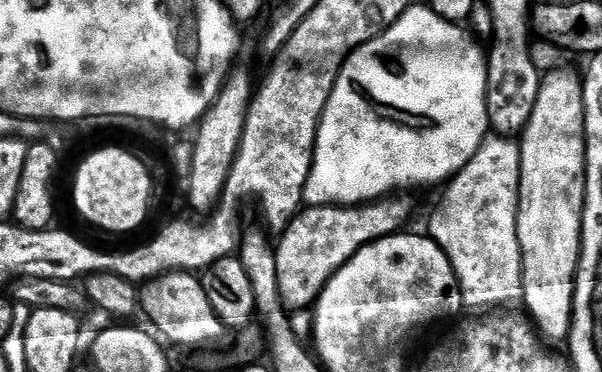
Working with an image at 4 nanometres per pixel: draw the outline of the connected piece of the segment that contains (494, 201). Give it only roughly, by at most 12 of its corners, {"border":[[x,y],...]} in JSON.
{"border":[[489,133],[426,228],[465,308],[524,298],[520,145]]}

